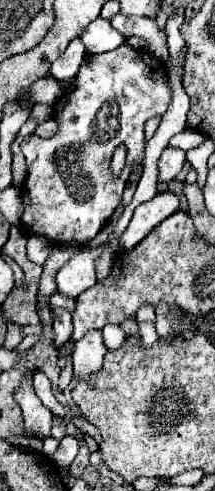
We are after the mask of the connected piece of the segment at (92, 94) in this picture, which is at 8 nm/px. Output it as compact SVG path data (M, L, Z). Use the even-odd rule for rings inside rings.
M122 44L112 52L86 56L76 74L76 88L54 104L54 120L58 122L60 132L48 140L38 138L36 134L26 136L22 140L20 148L26 156L28 176L22 188L24 212L22 212L20 224L24 226L28 236L44 236L52 244L74 242L78 246L84 246L108 222L108 218L120 204L126 180L134 164L142 162L144 158L144 144L146 144L144 124L148 118L162 116L166 112L170 94L172 94L168 88L164 64L162 64L162 72L158 72L158 70L152 70L146 62L160 62L160 60L156 60L146 52L138 52L128 44ZM120 144L126 144L128 154L126 154L126 164L120 178L114 180L110 174L110 162L112 162L114 150Z

